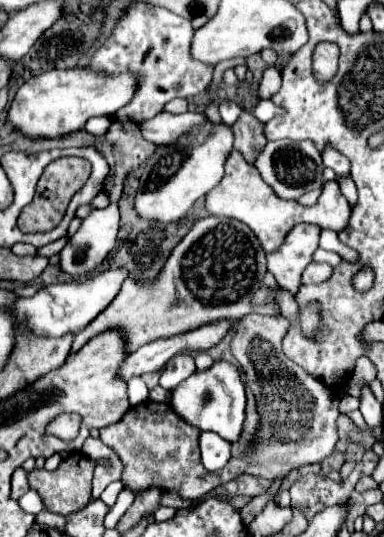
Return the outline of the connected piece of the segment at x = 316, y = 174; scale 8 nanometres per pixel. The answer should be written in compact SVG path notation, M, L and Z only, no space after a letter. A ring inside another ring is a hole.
M275 140L267 142L263 152L255 162L263 180L279 194L279 198L299 198L311 190L319 190L323 186L323 162L319 150L311 140Z

